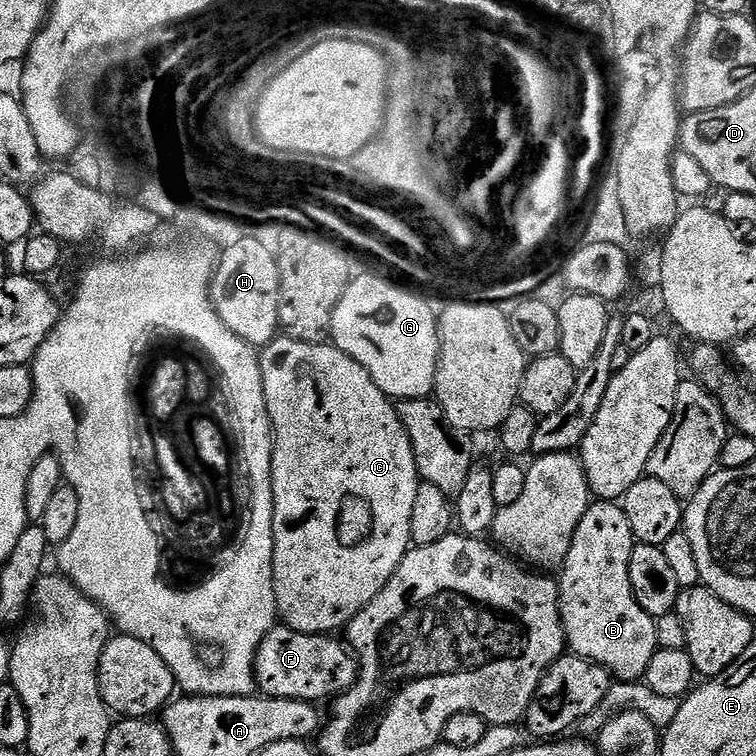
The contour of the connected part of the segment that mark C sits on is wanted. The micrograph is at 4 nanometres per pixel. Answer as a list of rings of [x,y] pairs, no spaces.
[[[277,338],[271,340],[268,344],[263,345],[262,351],[259,353],[260,369],[262,370],[262,386],[266,390],[266,410],[270,410],[270,422],[272,423],[272,441],[274,442],[274,454],[272,455],[272,489],[274,490],[274,594],[276,595],[276,610],[279,619],[283,621],[287,627],[305,632],[306,634],[314,634],[322,636],[325,634],[336,634],[336,631],[347,629],[348,623],[361,612],[366,605],[372,601],[375,596],[382,590],[382,586],[386,586],[386,582],[390,582],[390,578],[394,574],[394,570],[398,570],[398,566],[402,562],[402,558],[408,552],[412,544],[412,535],[410,534],[410,514],[414,511],[414,494],[418,494],[418,486],[421,484],[420,474],[416,471],[416,463],[414,462],[414,450],[410,446],[410,438],[406,434],[406,430],[402,426],[402,422],[396,413],[396,404],[386,395],[383,390],[374,382],[374,378],[370,378],[370,374],[358,362],[354,362],[354,358],[350,358],[341,348],[333,346],[331,343],[326,344],[307,344],[306,342],[298,342],[287,338]]]

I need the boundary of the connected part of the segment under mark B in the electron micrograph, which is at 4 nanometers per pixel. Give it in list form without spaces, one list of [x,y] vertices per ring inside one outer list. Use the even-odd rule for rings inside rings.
[[[592,502],[582,522],[578,522],[574,542],[566,554],[564,567],[558,572],[560,621],[564,623],[567,647],[575,655],[607,668],[617,681],[639,681],[657,650],[655,619],[642,610],[642,606],[638,606],[630,586],[630,554],[633,547],[634,537],[623,507],[616,502]]]

